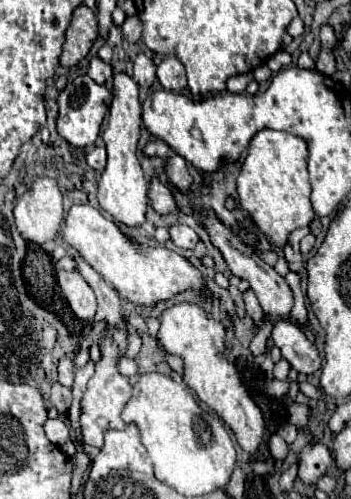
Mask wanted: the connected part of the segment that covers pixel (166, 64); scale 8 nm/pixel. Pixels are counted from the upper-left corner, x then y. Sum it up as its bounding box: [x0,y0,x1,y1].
[157,56,187,92]

